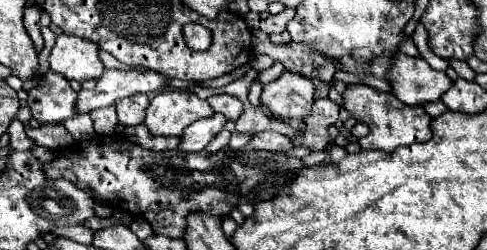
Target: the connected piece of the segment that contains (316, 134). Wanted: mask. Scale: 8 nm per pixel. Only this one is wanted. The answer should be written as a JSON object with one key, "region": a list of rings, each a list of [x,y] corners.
{"region":[[[317,99],[309,119],[305,119],[305,133],[301,139],[293,139],[293,145],[305,145],[313,151],[323,151],[329,143],[327,127],[337,123],[339,107],[331,99]]]}

